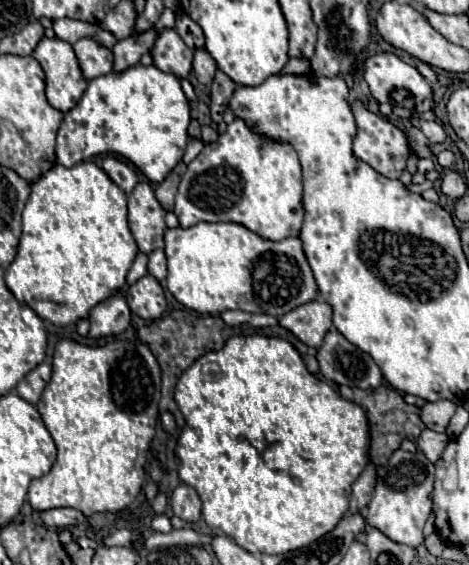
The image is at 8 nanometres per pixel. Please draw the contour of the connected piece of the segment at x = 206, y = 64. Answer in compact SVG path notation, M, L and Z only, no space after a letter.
M195 49L195 55L193 55L193 73L195 73L197 81L203 83L203 85L211 85L215 71L217 71L217 65L215 65L213 57L205 49Z

